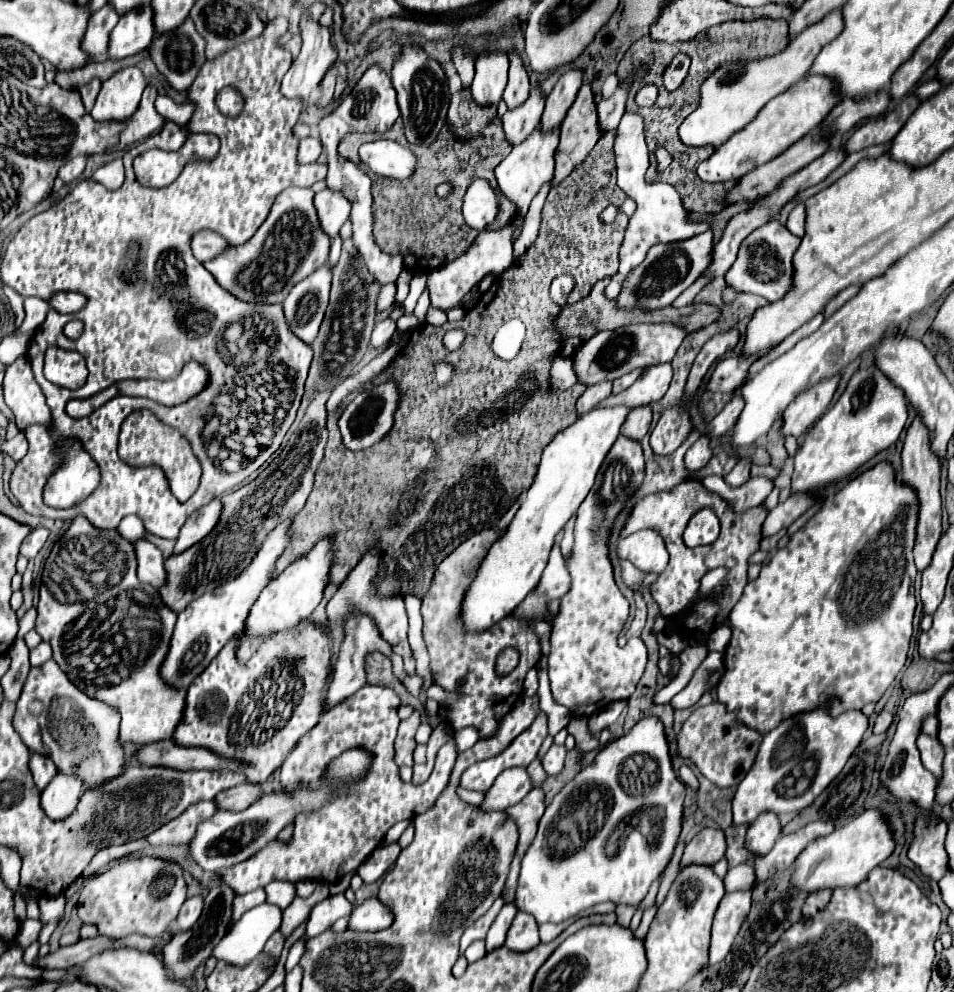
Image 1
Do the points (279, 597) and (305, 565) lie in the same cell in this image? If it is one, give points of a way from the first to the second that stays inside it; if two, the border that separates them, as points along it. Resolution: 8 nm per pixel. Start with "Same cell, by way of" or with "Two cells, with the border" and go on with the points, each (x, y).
Same cell, by way of (295, 581)

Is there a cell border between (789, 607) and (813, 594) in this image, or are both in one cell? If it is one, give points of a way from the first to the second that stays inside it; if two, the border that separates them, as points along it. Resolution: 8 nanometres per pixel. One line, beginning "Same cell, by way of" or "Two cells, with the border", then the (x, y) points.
Same cell, by way of (801, 603)

